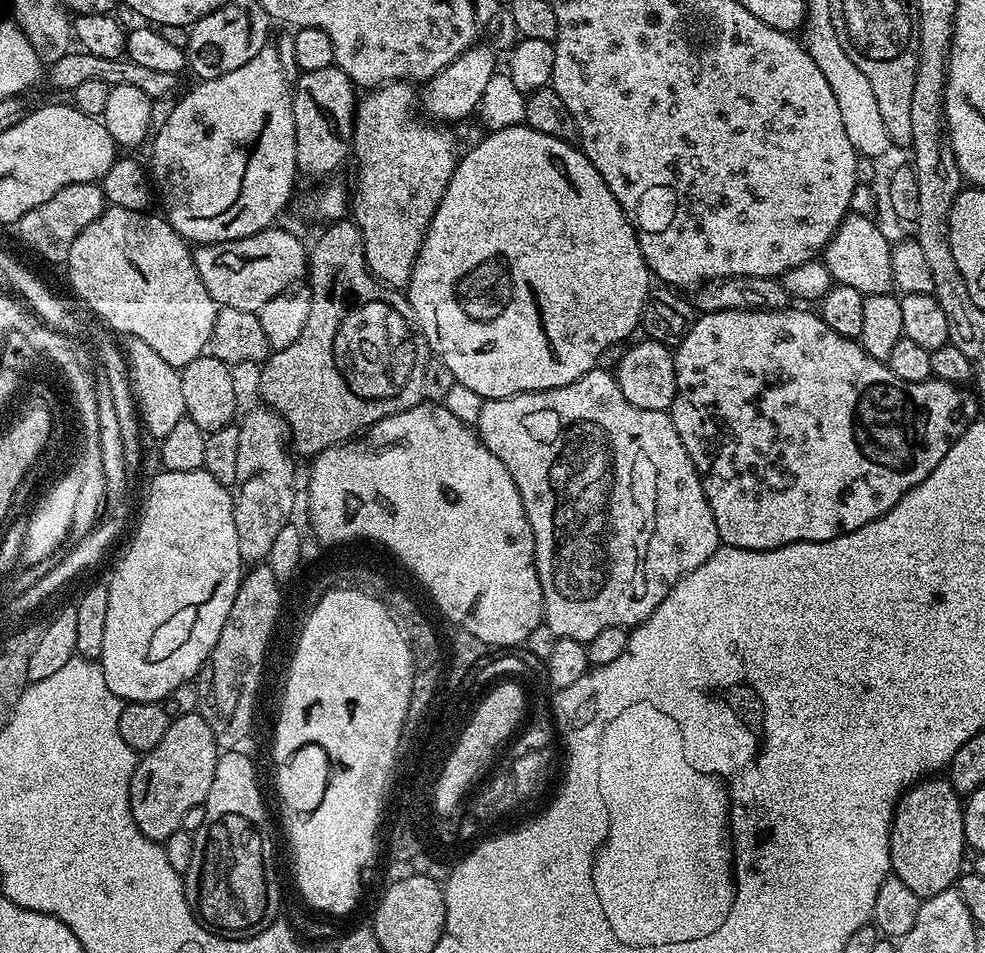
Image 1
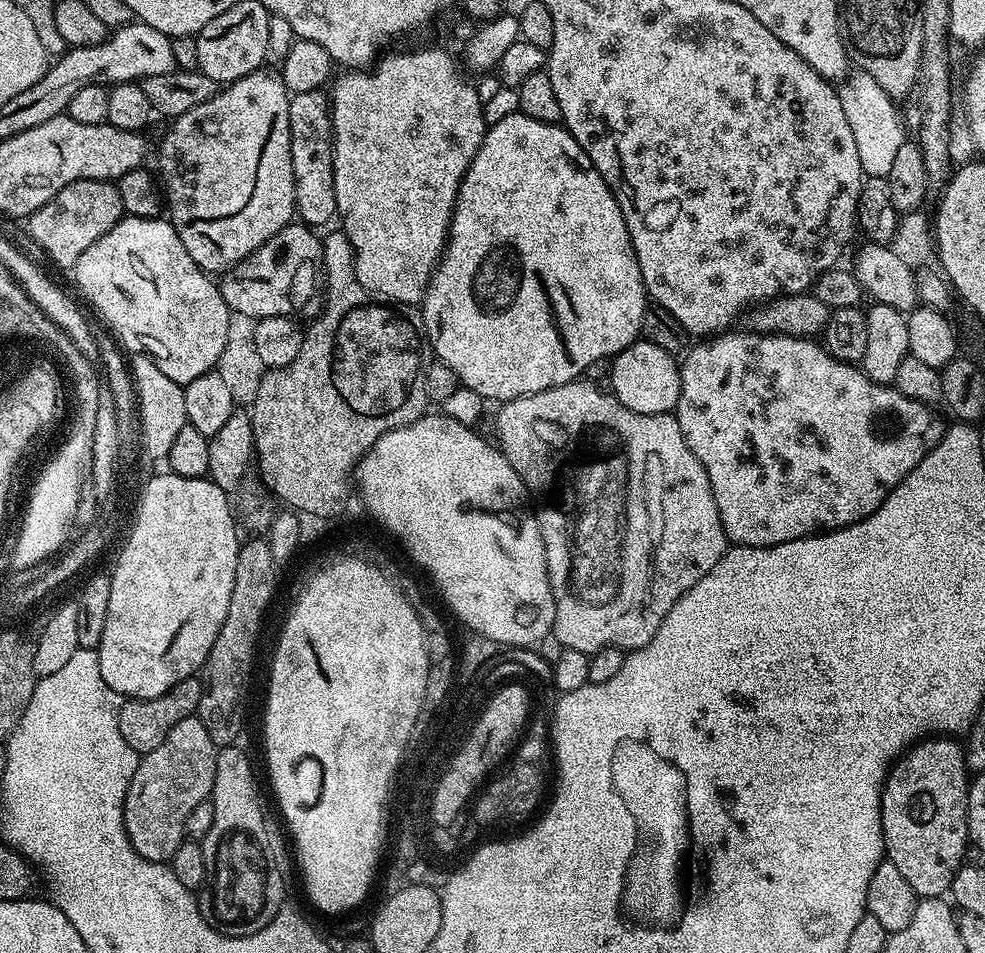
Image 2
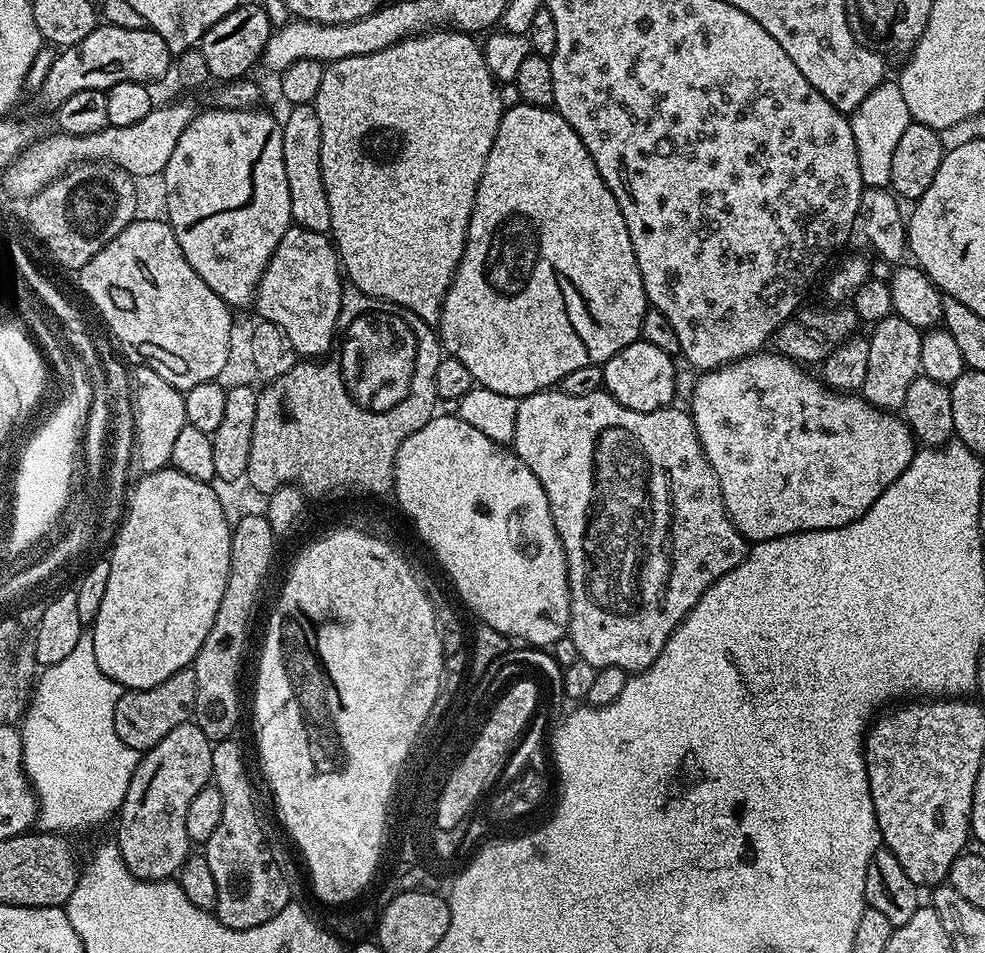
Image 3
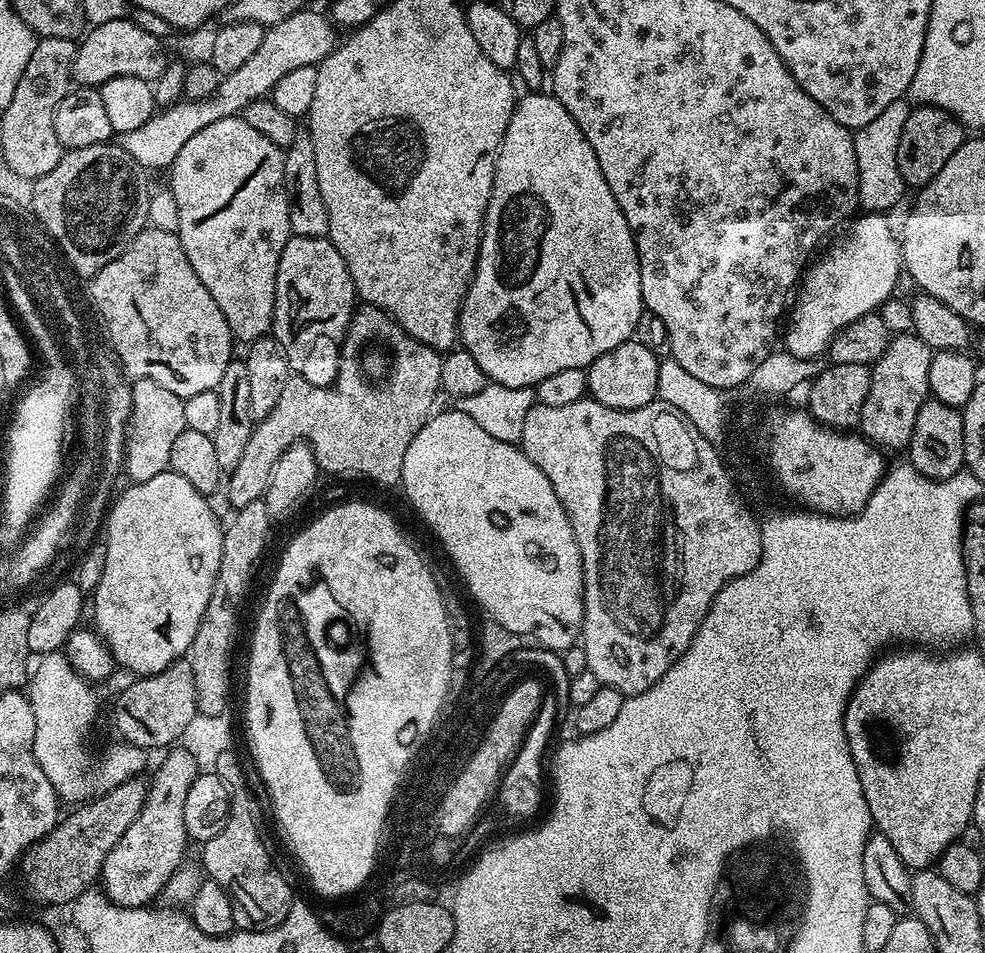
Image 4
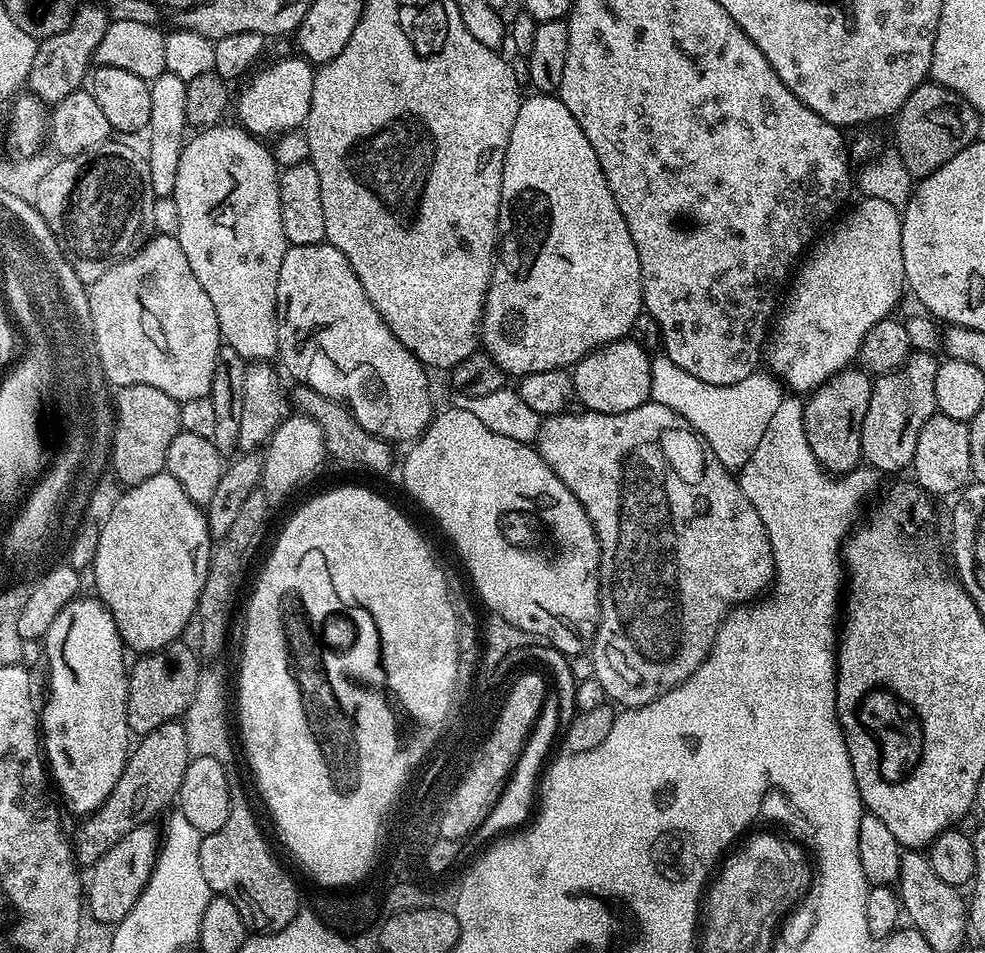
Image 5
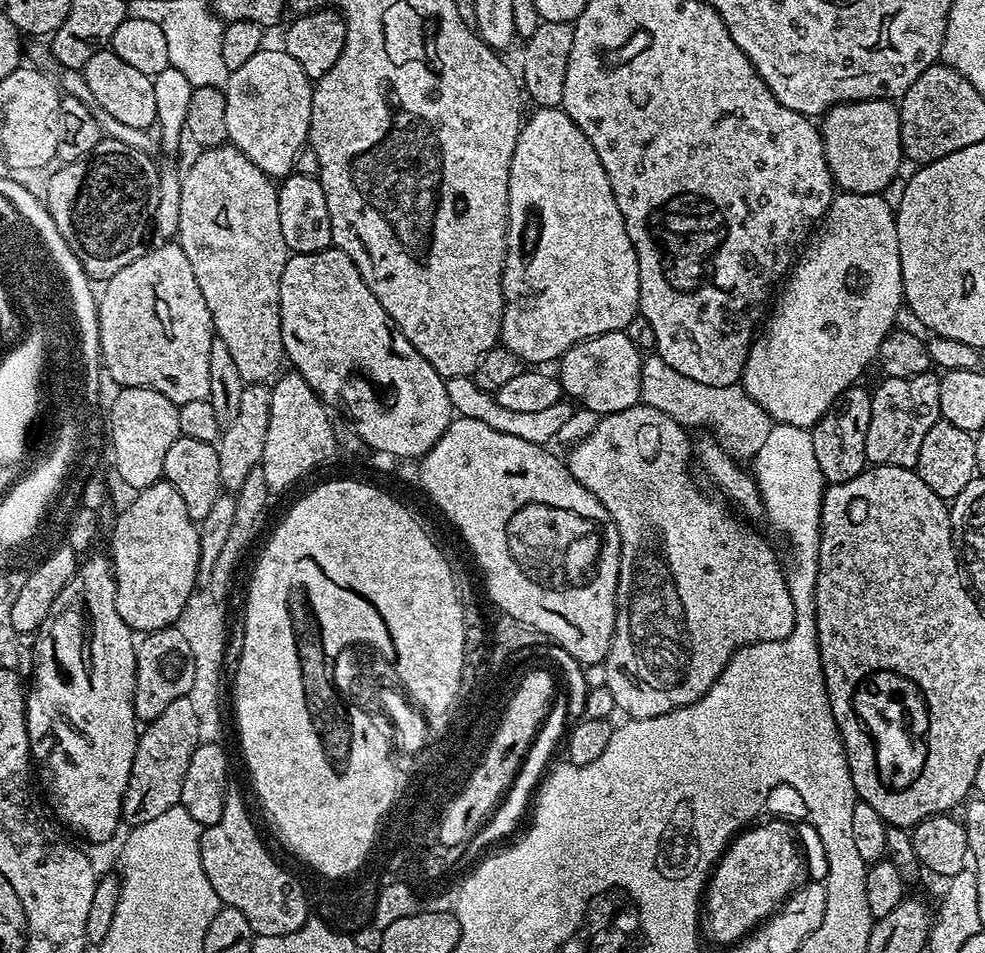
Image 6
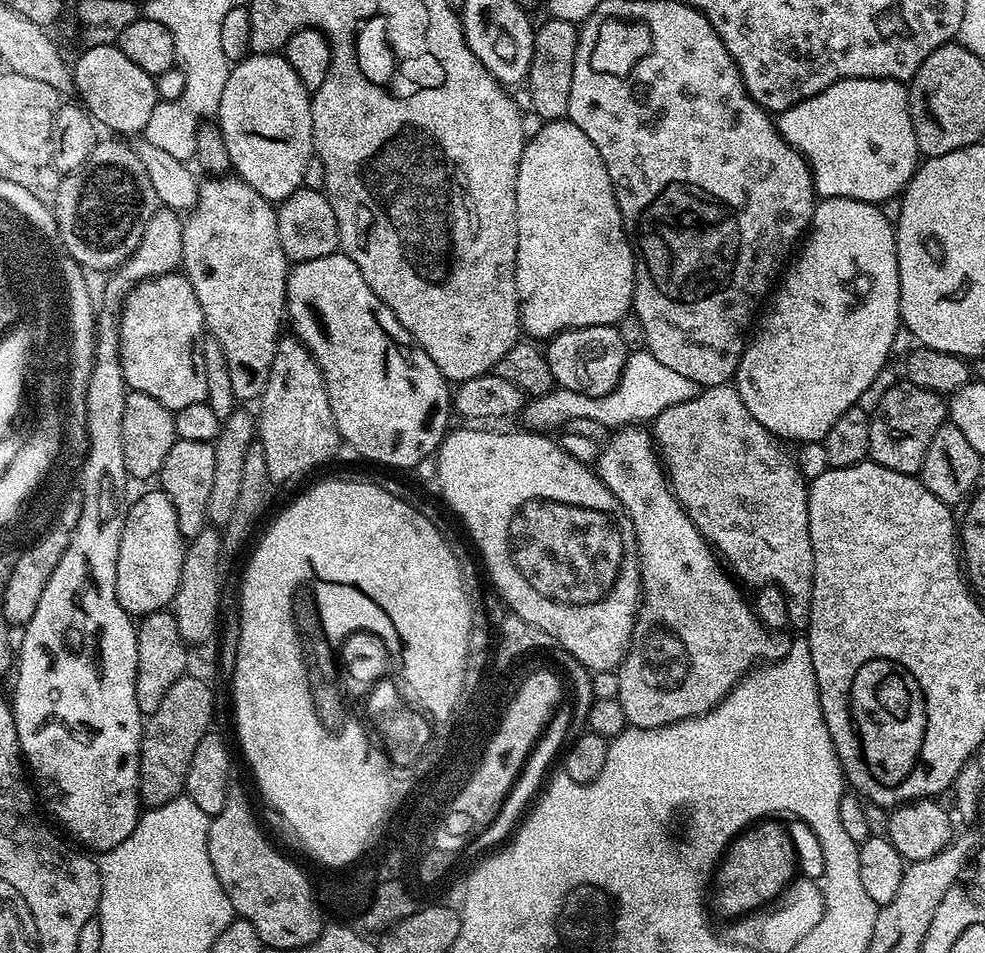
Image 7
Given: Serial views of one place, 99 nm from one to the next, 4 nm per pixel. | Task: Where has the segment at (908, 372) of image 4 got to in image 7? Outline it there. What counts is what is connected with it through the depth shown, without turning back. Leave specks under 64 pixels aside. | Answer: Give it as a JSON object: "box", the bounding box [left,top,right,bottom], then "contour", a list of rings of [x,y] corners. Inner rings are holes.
{"box":[868,382,948,473],"contour":[[[899,382],[886,391],[882,402],[878,403],[877,409],[870,415],[868,456],[876,464],[890,470],[919,473],[926,458],[926,450],[930,450],[930,438],[938,434],[938,426],[942,426],[947,420],[948,406],[941,393],[931,392],[929,388],[917,384]]]}

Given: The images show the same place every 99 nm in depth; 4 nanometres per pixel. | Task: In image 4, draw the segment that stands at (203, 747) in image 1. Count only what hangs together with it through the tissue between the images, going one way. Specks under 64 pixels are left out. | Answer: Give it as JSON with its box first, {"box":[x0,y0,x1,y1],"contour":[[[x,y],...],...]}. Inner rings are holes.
{"box":[100,746,198,908],"contour":[[[183,746],[173,747],[165,751],[163,756],[164,761],[157,766],[156,773],[152,780],[150,779],[146,802],[138,818],[134,818],[134,822],[130,822],[130,830],[126,830],[122,838],[118,838],[118,846],[114,846],[110,854],[106,854],[106,862],[100,871],[104,895],[123,908],[151,905],[155,901],[152,899],[163,893],[170,878],[185,863],[184,851],[190,847],[183,821],[183,806],[187,791],[198,773],[198,767]]]}

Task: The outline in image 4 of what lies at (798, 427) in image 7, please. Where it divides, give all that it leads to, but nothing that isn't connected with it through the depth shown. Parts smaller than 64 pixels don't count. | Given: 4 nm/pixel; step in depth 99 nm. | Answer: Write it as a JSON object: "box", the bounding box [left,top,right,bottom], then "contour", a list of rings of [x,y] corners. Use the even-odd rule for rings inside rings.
{"box":[783,212,902,360],"contour":[[[878,212],[857,215],[847,225],[848,233],[803,273],[796,305],[794,300],[790,308],[792,321],[784,336],[783,347],[790,354],[800,360],[823,357],[847,324],[879,310],[886,301],[893,299],[895,292],[892,291],[902,277],[902,257],[900,241],[894,228],[892,232],[888,218]]]}

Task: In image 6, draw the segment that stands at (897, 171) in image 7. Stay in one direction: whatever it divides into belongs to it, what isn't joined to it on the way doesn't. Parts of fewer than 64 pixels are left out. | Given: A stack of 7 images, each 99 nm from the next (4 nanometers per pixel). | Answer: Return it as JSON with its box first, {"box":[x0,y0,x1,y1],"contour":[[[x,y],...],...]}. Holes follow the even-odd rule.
{"box":[822,100,905,194],"contour":[[[852,100],[828,109],[822,120],[822,135],[828,165],[837,189],[858,194],[883,193],[889,182],[897,179],[900,160],[905,159],[900,137],[900,109],[890,100]]]}

